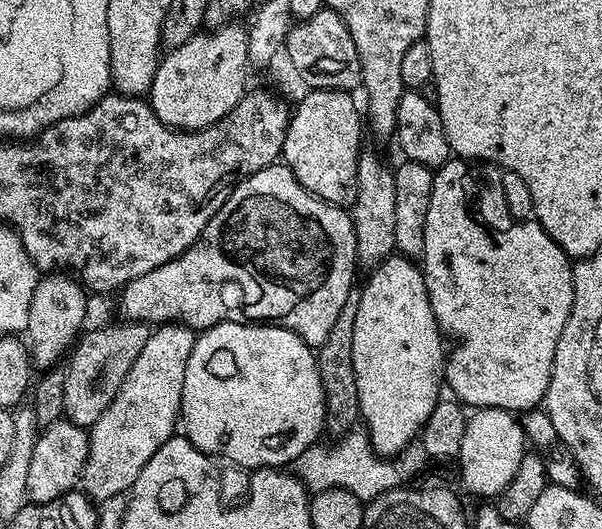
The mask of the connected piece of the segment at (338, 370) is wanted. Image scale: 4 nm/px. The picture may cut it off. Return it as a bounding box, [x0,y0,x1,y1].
[315,292,361,436]

